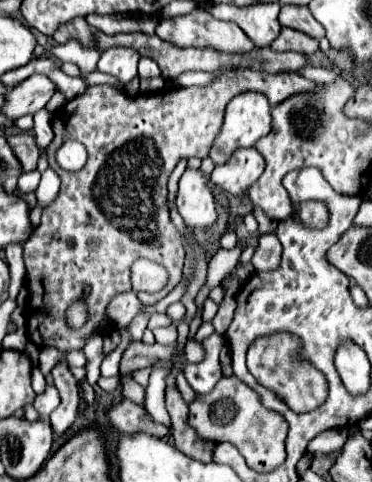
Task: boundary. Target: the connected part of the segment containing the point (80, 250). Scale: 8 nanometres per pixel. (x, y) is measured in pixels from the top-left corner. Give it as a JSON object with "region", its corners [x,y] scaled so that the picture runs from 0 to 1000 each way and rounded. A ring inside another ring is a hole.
{"region":[[[634,143],[591,156],[575,172],[548,180],[446,180],[430,193],[366,197],[366,201],[344,201],[333,189],[301,176],[247,176],[247,180],[231,180],[220,197],[156,222],[140,239],[145,288],[124,305],[124,330],[129,330],[129,346],[156,359],[167,384],[151,417],[113,438],[113,463],[65,504],[65,546],[70,546],[70,587],[75,587],[70,600],[81,608],[75,637],[70,637],[70,674],[75,674],[81,703],[108,720],[134,716],[134,720],[183,728],[183,724],[220,724],[231,699],[247,687],[285,691],[296,678],[285,662],[285,633],[312,608],[355,604],[349,554],[366,537],[403,537],[452,562],[452,587],[441,600],[409,612],[371,612],[371,620],[382,629],[425,629],[435,616],[446,616],[478,591],[489,554],[495,554],[489,504],[484,504],[478,479],[457,463],[457,442],[446,429],[452,363],[478,342],[478,334],[511,330],[511,326],[554,326],[597,259],[602,222],[624,201],[661,189],[683,189],[683,193],[715,197],[726,218],[742,222],[747,214],[769,210],[780,197],[801,197],[823,189],[844,193],[866,185],[871,185],[866,172],[833,168],[801,151],[726,156],[710,147]],[[177,288],[204,288],[231,305],[237,334],[220,355],[199,355],[199,359],[167,355],[151,342],[145,317],[161,305],[161,297]],[[226,591],[247,595],[247,608],[226,620],[237,641],[237,662],[215,683],[194,683],[177,666],[177,645],[188,641],[188,633],[199,633],[215,620]]]}

